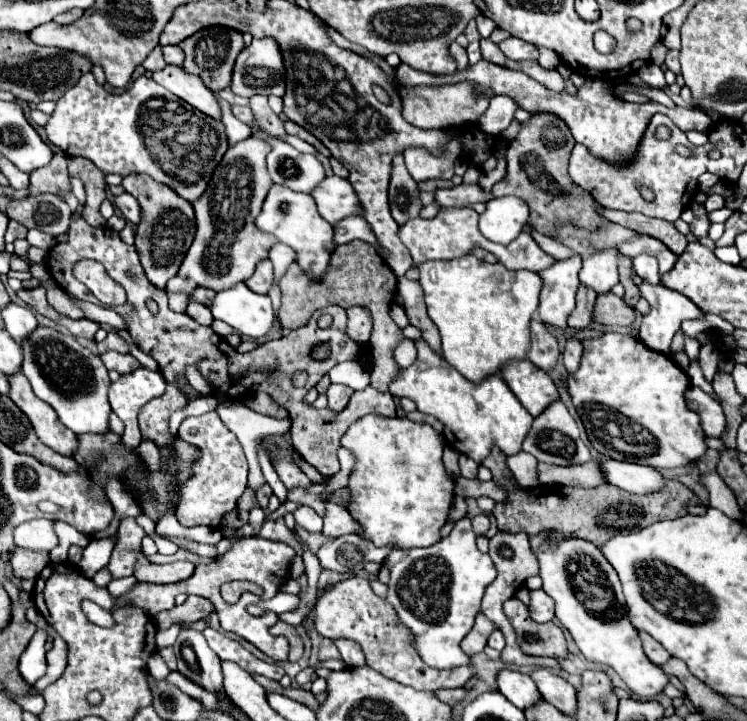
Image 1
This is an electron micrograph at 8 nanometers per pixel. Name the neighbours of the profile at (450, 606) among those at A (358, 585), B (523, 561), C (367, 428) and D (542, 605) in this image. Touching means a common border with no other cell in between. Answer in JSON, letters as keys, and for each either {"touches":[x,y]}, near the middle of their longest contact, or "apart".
{"A":{"touches":[415,644]},"B":{"touches":[488,583]},"C":{"touches":[418,546]},"D":"apart"}

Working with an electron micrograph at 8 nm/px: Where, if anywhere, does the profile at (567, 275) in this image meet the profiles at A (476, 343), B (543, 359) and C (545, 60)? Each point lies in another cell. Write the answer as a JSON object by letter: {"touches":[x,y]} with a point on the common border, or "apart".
{"A":{"touches":[540,291]},"B":{"touches":[539,318]},"C":"apart"}

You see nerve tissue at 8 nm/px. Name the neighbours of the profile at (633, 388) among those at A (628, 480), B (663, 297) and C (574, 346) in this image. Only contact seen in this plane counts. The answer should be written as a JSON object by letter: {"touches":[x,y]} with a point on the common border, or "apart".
{"A":{"touches":[630,461]},"B":{"touches":[652,349]},"C":{"touches":[580,361]}}

